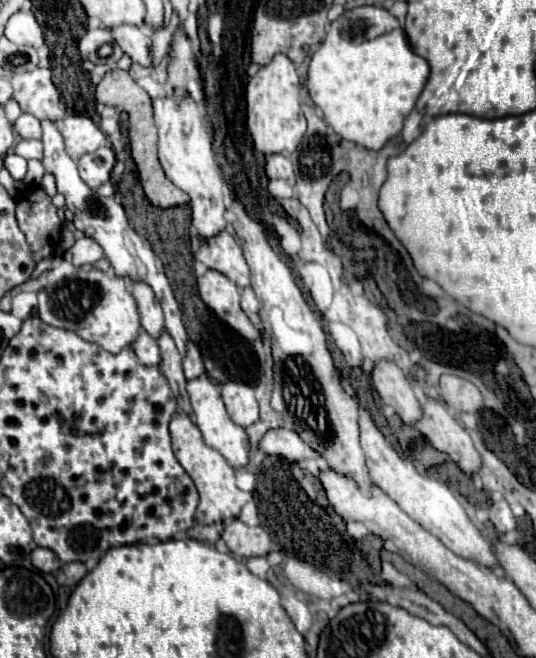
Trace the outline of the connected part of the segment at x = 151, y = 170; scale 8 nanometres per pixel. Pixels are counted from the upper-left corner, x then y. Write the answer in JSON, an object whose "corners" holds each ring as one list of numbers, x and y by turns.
{"corners":[[112,69,104,75,104,79,96,85,96,101,104,103,104,105,112,105,120,111,128,113,128,121,130,121,130,151,132,151,132,159,138,167,138,175,140,175,140,183,144,187,146,197,150,199,152,205,156,207,178,207,178,205,186,205,190,201,190,197,178,189,174,183,170,183,170,179,166,179,158,157,156,157,156,127,152,123,152,103,150,103,150,95,138,87,138,83,128,75,128,71,122,69]]}

